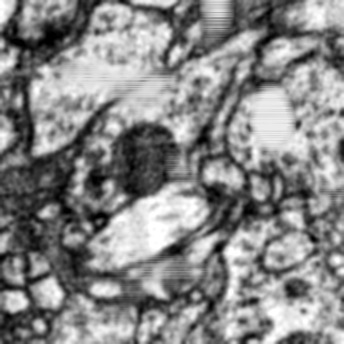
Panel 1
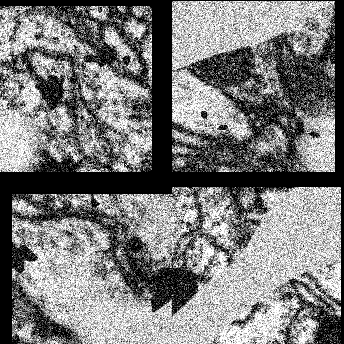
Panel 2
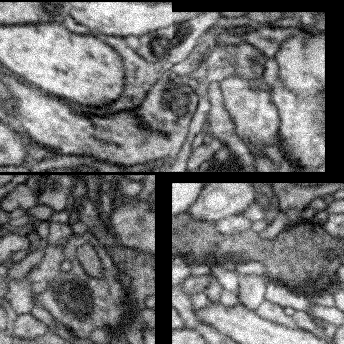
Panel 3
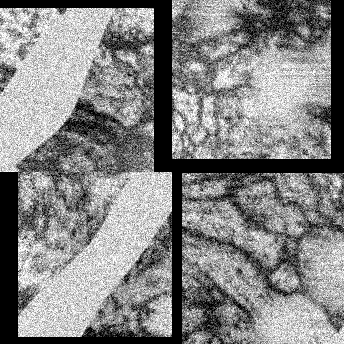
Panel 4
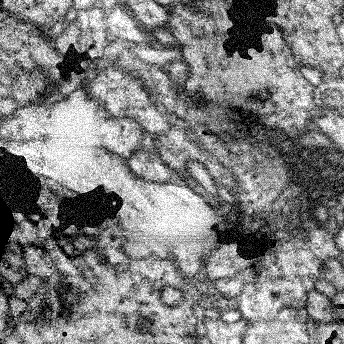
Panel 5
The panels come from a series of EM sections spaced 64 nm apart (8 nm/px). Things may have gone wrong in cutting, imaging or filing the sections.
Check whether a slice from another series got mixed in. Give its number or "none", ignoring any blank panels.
3

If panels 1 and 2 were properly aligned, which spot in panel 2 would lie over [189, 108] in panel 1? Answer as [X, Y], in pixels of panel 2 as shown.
[113, 127]

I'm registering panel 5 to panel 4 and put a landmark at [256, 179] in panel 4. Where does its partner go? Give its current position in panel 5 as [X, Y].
[92, 69]

